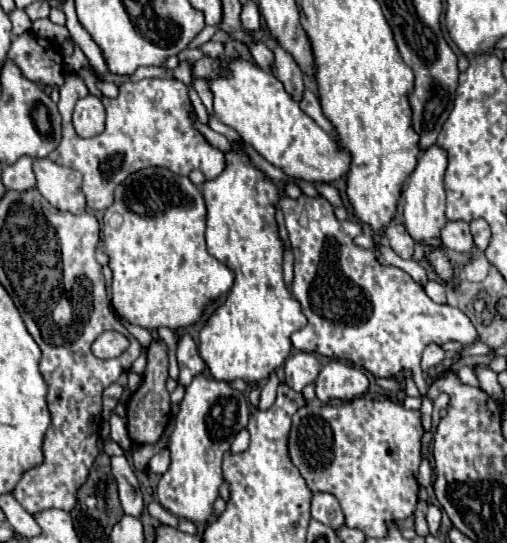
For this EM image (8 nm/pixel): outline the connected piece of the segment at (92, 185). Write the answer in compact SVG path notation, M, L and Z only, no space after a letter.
M70 75L60 87L58 109L62 115L62 141L50 159L58 165L72 167L84 177L84 195L88 207L108 209L112 205L114 189L132 173L146 167L166 167L178 175L188 175L192 169L200 169L204 177L216 179L224 167L224 153L212 147L204 135L194 129L194 107L188 97L188 87L178 79L142 79L140 83L122 83L116 99L102 99L106 107L106 129L98 137L84 139L74 131L72 109L78 99L86 97L88 89L78 75Z

